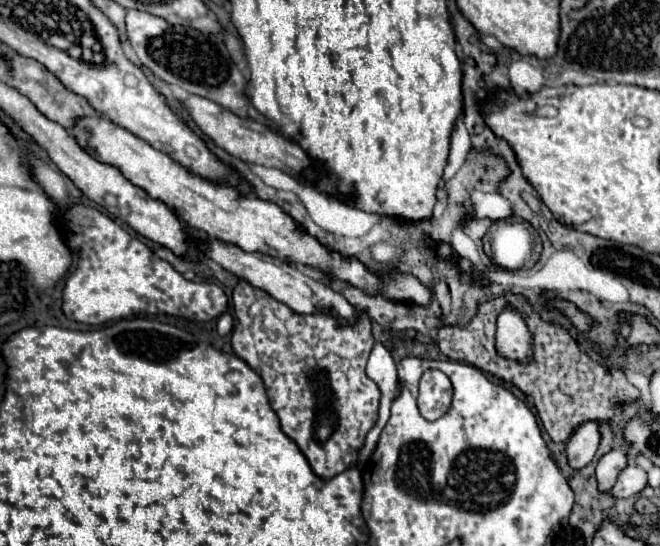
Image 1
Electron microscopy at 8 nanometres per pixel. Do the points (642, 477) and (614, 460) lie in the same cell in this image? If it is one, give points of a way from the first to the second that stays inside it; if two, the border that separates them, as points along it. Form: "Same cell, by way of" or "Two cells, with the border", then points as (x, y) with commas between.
Two cells, with the border (611, 493), (612, 488), (615, 486), (616, 480), (620, 475), (620, 472), (622, 472), (624, 468), (627, 468), (627, 466)

